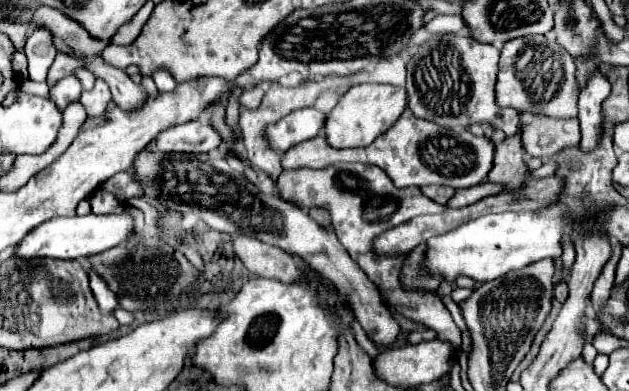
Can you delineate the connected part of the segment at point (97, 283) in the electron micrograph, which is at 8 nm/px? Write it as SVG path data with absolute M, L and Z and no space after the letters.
M92 266L88 268L88 278L90 278L90 290L92 290L100 310L112 314L116 308L120 308L116 294L108 288L108 284L104 284L104 278L100 278L100 274Z

